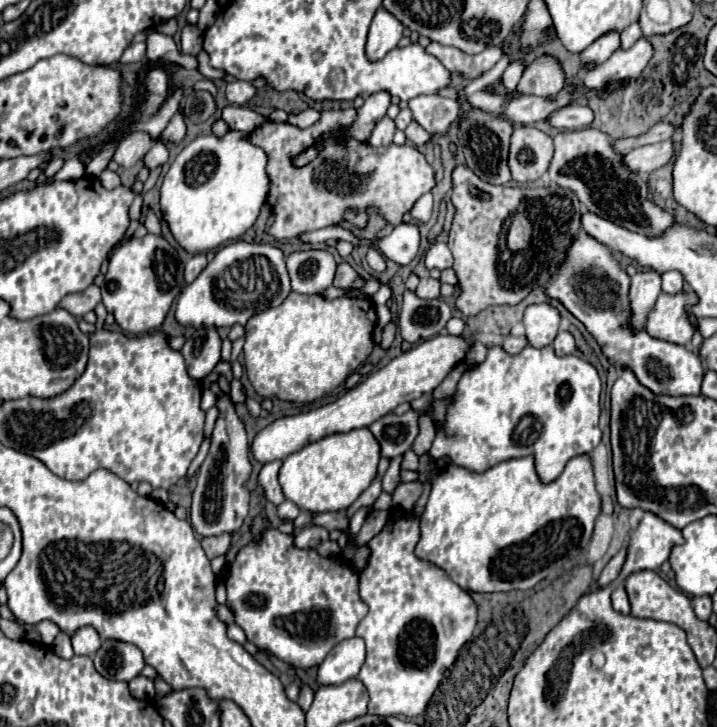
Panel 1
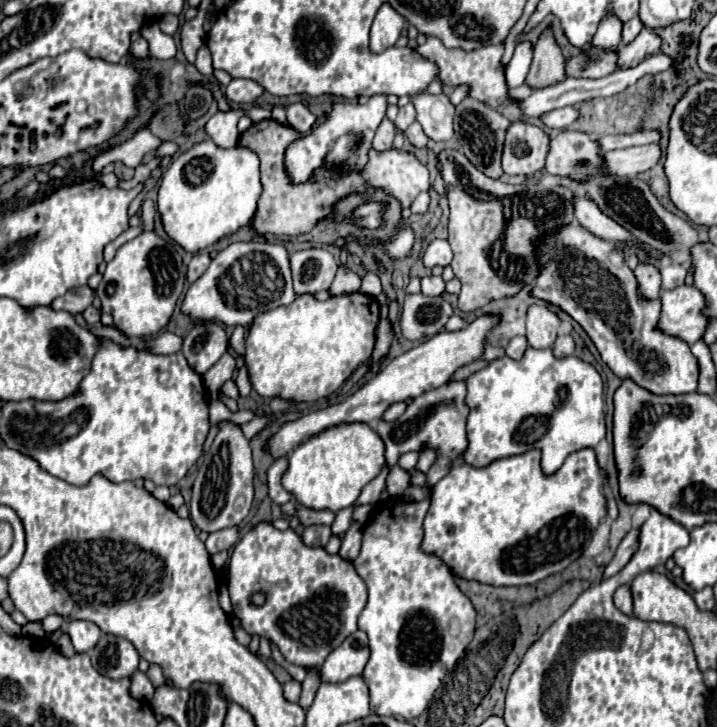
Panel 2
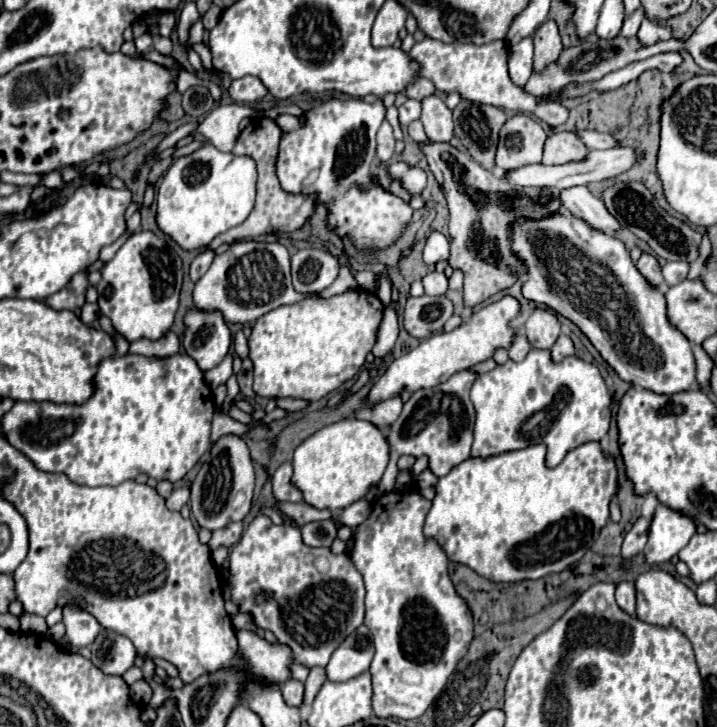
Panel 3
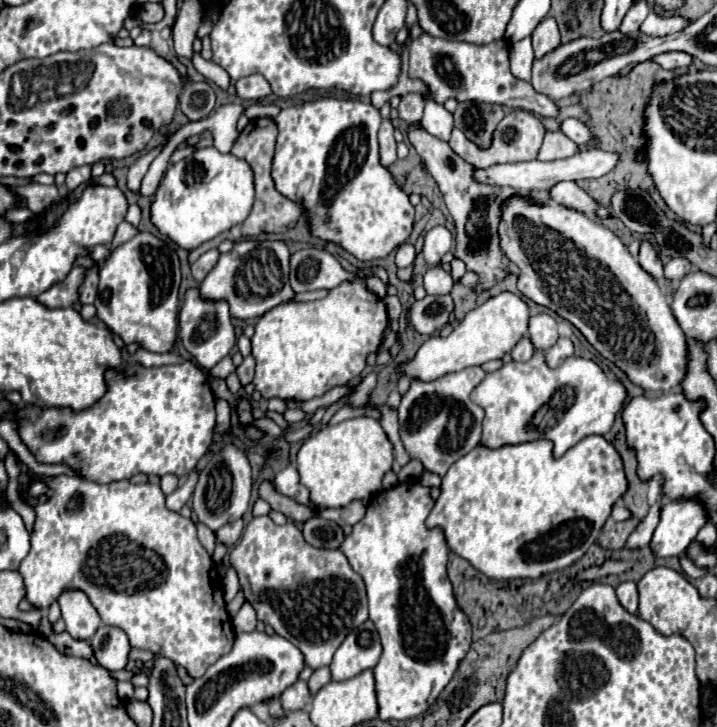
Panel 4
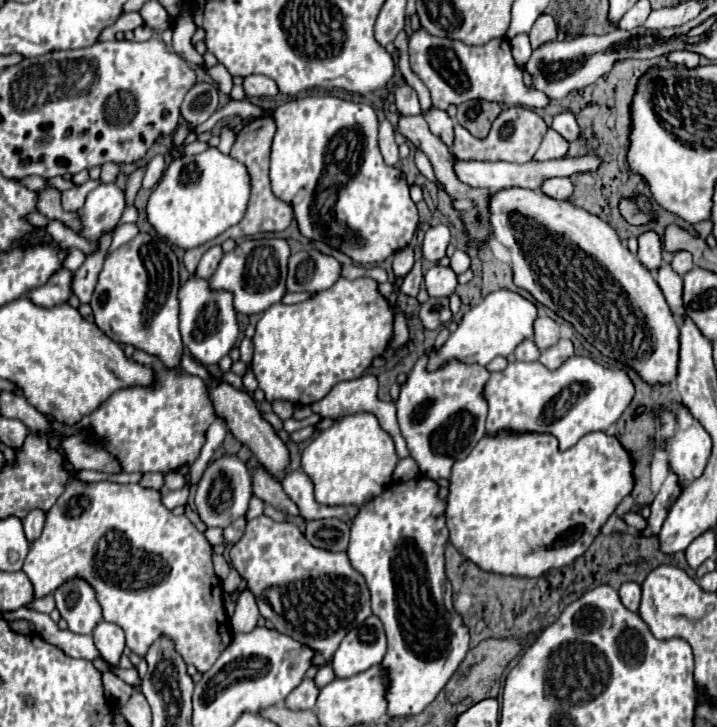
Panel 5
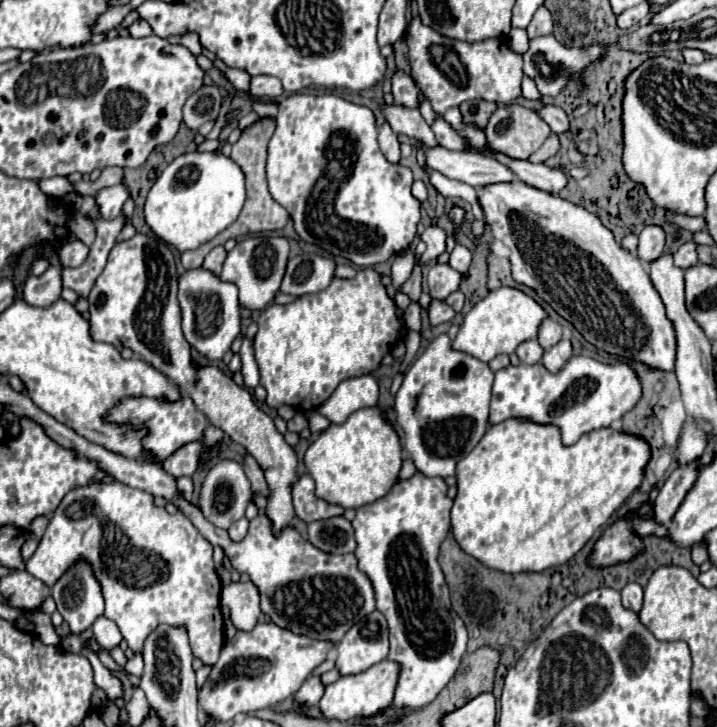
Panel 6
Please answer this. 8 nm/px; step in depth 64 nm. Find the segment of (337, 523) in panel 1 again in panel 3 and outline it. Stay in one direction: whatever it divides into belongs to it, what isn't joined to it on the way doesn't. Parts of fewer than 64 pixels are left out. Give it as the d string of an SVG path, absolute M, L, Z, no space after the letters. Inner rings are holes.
M276 502L276 508L288 516L290 520L294 520L298 526L304 526L308 522L316 522L316 520L326 520L332 516L332 512L324 512L324 510L318 510L318 508L312 508L310 504L306 502Z

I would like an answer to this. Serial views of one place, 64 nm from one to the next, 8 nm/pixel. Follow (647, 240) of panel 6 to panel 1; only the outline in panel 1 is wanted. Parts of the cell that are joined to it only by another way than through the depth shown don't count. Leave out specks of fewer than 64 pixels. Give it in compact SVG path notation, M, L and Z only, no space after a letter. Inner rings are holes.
M642 268L632 276L630 300L632 300L632 326L640 328L644 324L646 314L656 304L660 296L660 274L650 268Z

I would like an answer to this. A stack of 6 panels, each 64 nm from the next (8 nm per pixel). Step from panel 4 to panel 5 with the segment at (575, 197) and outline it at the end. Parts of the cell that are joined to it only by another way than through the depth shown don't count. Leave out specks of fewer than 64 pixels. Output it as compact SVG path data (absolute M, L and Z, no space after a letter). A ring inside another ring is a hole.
M546 178L540 186L540 190L546 194L546 196L552 196L556 200L566 200L570 194L572 194L572 182L570 178Z

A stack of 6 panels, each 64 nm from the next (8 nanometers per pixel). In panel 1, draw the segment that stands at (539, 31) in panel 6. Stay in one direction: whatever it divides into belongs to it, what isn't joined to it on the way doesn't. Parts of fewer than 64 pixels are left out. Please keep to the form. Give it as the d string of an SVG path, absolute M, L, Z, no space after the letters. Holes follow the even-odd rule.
M542 54L526 68L516 88L522 94L552 96L564 86L564 80L566 80L566 74L560 60L552 54Z

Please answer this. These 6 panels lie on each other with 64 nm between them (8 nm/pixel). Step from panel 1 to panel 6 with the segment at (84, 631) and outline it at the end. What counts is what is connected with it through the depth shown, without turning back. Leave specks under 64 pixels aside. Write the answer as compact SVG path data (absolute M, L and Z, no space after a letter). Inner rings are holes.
M86 560L72 564L52 586L52 598L72 632L80 634L104 612L104 596L92 566Z

